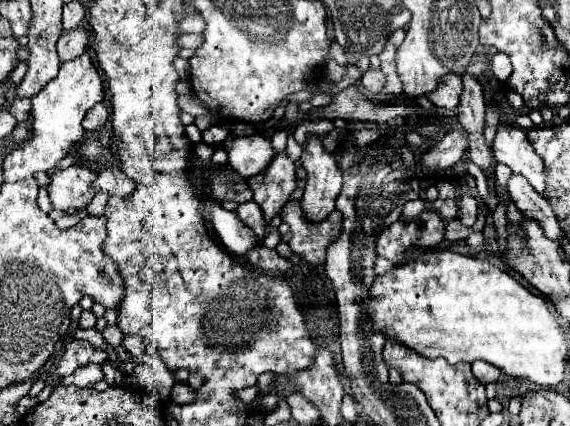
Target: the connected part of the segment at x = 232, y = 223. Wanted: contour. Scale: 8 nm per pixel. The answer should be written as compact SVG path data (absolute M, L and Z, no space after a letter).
M221 203L211 205L211 225L217 239L231 255L243 255L251 249L251 245L259 245L251 229L245 227L241 219L233 211L227 211Z

